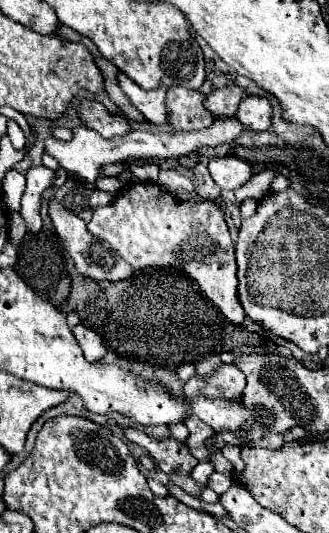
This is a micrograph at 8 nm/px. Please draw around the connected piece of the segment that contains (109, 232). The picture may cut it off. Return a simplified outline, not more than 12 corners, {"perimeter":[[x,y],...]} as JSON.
{"perimeter":[[131,184],[89,232],[135,270],[179,268],[233,324],[235,248],[219,204]]}

